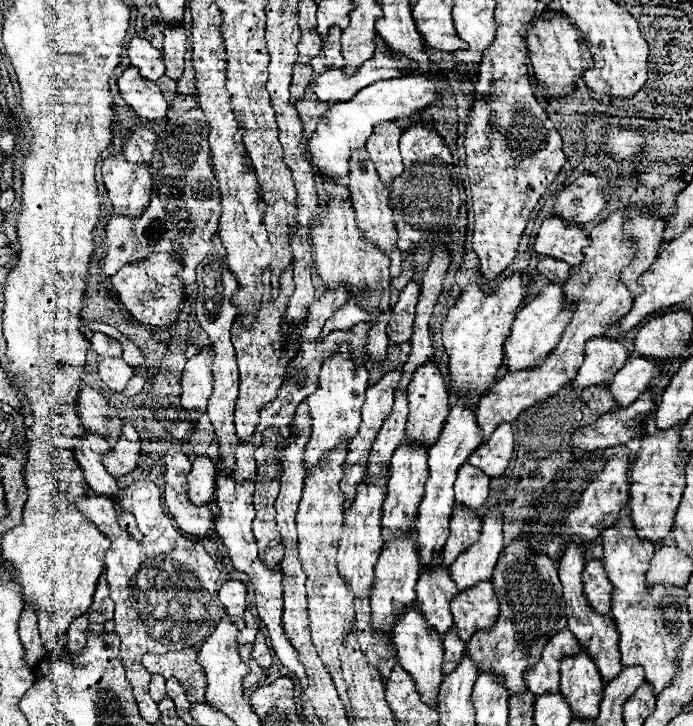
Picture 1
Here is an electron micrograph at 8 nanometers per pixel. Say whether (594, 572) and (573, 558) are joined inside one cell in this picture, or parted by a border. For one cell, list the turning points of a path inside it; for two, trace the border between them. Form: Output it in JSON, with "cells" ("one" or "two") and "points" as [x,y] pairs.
{"cells":"two","points":[[586,562],[582,575],[585,598],[589,606],[597,614],[610,615]]}

